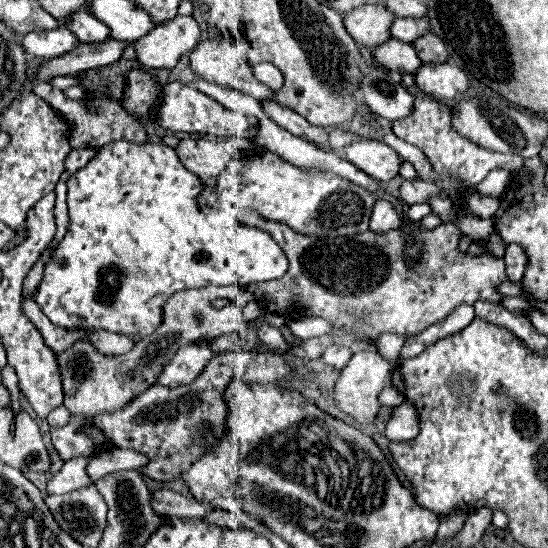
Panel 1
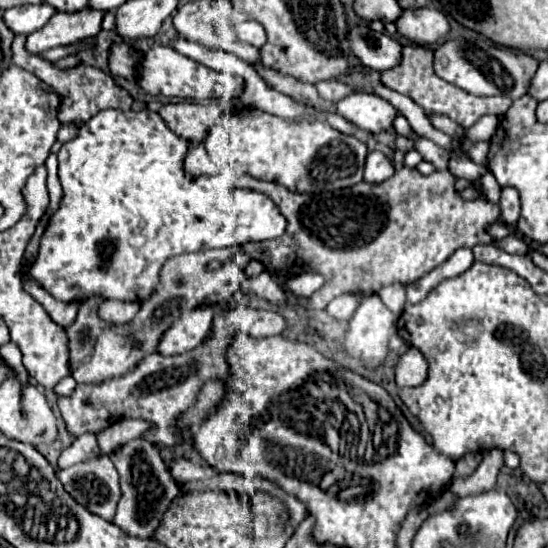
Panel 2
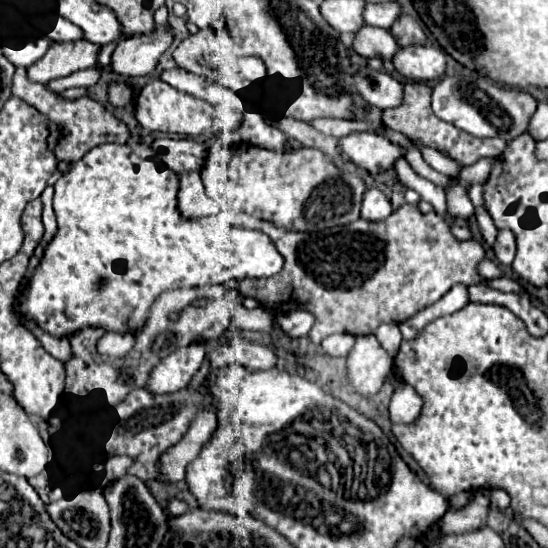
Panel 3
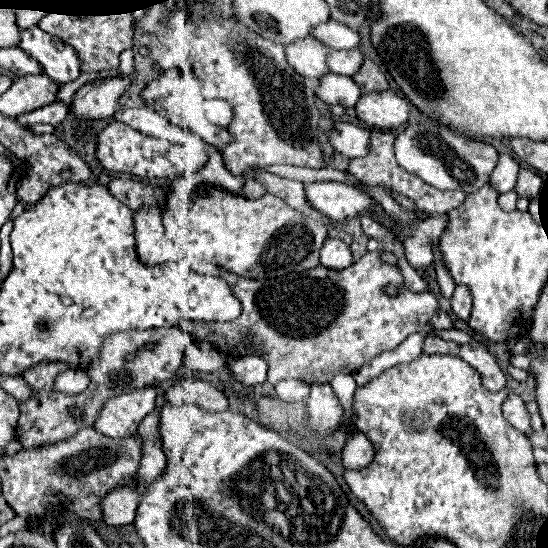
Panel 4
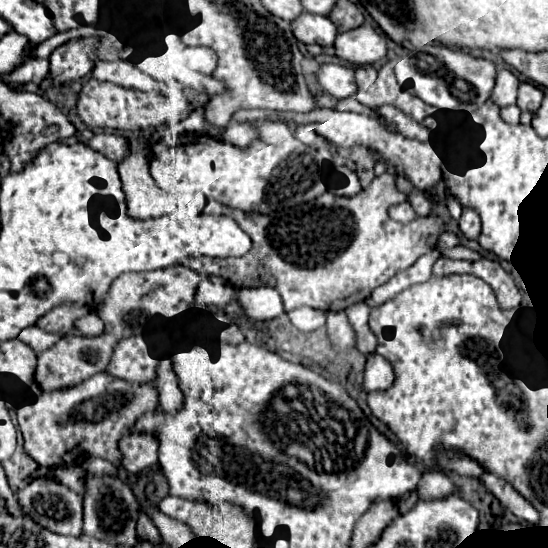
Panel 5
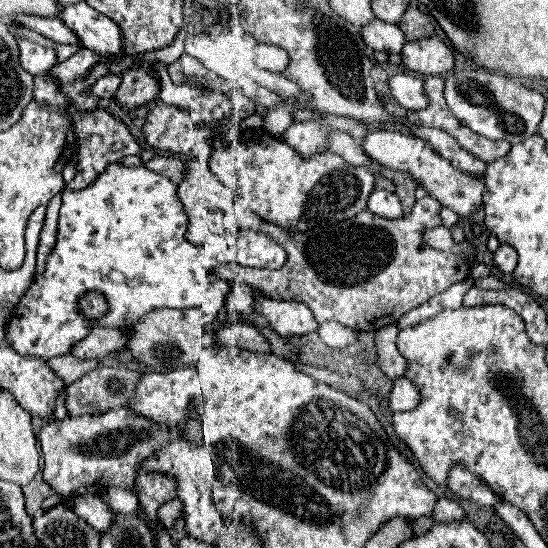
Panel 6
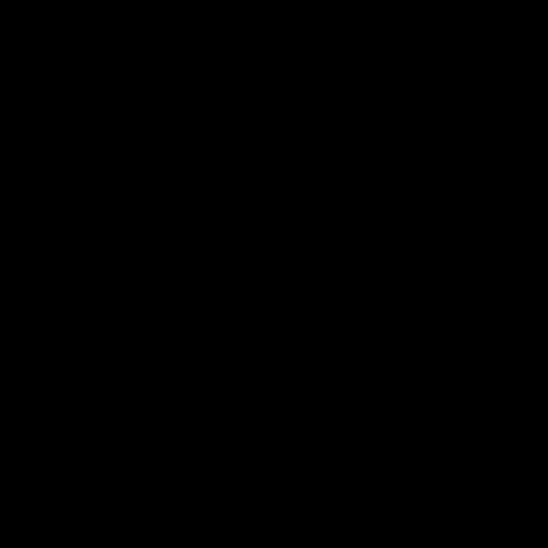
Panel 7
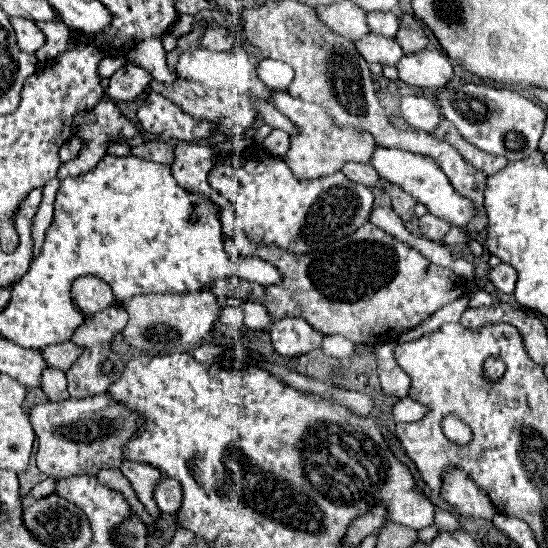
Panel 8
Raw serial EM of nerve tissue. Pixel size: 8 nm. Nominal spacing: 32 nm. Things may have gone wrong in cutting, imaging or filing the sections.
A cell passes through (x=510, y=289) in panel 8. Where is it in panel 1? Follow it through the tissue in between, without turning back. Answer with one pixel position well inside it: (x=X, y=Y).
(x=515, y=258)

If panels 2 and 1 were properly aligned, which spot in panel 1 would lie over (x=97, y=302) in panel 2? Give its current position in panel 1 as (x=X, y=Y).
(x=94, y=332)

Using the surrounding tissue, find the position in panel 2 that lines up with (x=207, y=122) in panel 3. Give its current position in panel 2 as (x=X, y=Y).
(x=209, y=87)

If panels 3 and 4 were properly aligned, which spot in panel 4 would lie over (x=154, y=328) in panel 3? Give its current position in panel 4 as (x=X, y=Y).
(x=110, y=368)

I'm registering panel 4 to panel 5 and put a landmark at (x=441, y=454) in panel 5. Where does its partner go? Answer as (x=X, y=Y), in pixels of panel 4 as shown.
(x=416, y=533)

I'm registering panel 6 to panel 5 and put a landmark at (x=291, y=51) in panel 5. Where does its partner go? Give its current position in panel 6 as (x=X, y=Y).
(x=360, y=57)

